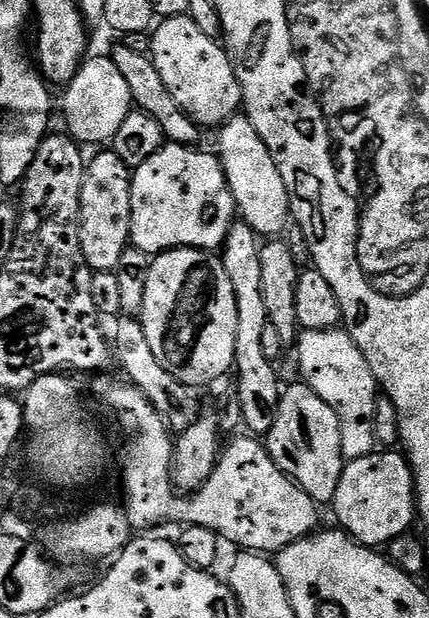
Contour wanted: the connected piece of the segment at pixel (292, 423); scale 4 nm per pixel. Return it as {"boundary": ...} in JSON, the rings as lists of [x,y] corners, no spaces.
{"boundary":[[[296,383],[282,390],[279,395],[277,415],[273,427],[265,434],[267,453],[290,481],[301,487],[317,503],[334,502],[337,483],[341,483],[343,466],[341,455],[341,427],[333,407],[325,403],[307,385]]]}

